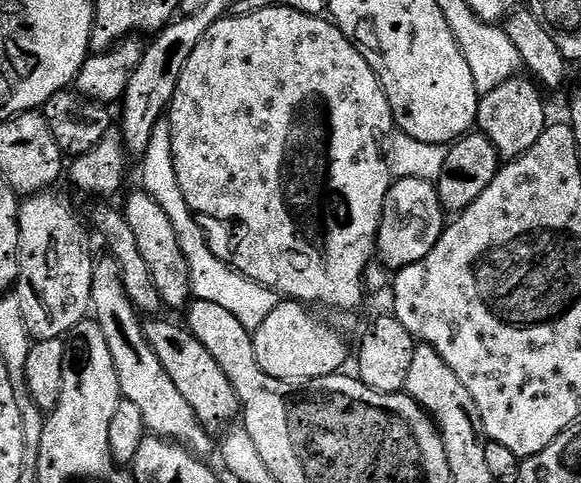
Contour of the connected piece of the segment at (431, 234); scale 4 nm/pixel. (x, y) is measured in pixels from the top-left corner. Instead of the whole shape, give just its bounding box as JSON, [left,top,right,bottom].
[376,179,446,269]

